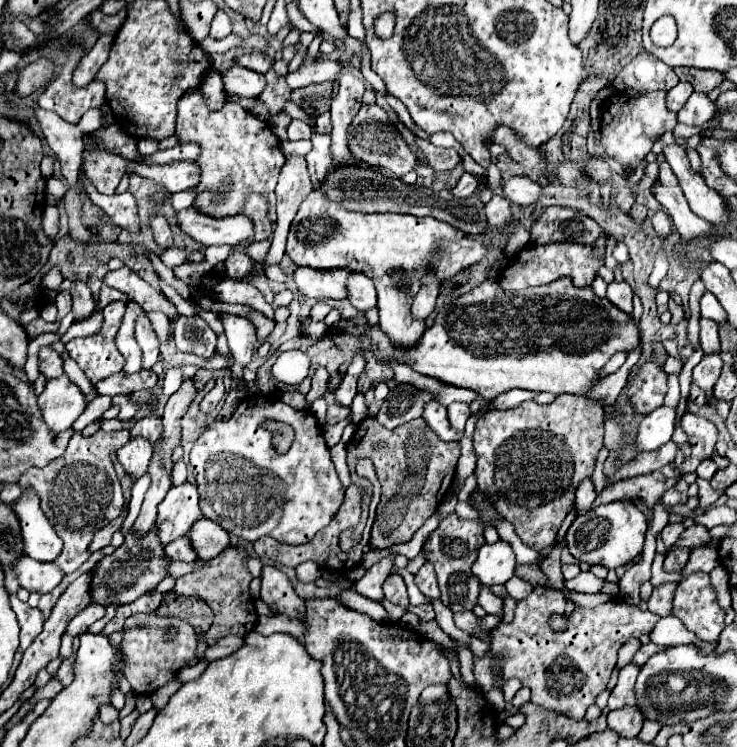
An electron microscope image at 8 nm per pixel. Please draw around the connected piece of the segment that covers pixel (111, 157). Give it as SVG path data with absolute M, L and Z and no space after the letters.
M85 150L81 168L99 192L113 194L121 182L121 176L125 172L137 172L139 164L105 150Z

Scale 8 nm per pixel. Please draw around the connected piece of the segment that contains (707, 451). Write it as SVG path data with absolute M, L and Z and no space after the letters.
M685 412L681 428L685 430L687 438L689 438L691 454L685 458L681 468L675 468L677 478L681 478L683 474L689 474L689 472L695 472L695 468L697 468L697 464L701 464L701 460L711 458L711 454L715 450L715 442L717 442L715 424L707 422L701 416L695 416L691 412Z

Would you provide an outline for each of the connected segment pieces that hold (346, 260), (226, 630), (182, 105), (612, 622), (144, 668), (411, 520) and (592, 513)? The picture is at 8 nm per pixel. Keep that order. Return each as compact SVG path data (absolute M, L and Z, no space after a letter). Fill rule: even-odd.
M313 190L299 206L297 216L291 222L291 230L287 236L287 256L293 260L295 266L309 266L319 270L331 268L349 268L369 276L379 294L379 326L381 330L399 346L415 344L421 334L425 332L423 320L413 320L411 302L413 296L419 292L419 278L427 272L435 272L441 280L455 276L469 264L479 262L491 246L485 246L479 240L467 240L463 232L455 230L447 222L435 220L431 216L415 218L409 214L363 214L363 212L349 212L341 208L337 202L331 202L325 192Z
M241 544L239 546L229 546L217 558L207 560L199 570L181 576L171 590L177 596L197 596L211 606L215 616L213 616L211 628L205 634L207 646L217 644L217 640L221 640L223 636L229 636L229 634L247 636L257 624L255 600L249 594L249 582L253 580L253 576L245 566L247 558L249 558L249 554L245 552L245 548Z
M199 90L187 92L179 100L177 114L177 130L175 136L179 142L199 142L201 144L201 182L193 192L197 192L193 208L205 212L207 216L223 218L239 214L249 192L259 192L267 196L269 202L269 218L275 222L275 186L279 178L279 170L285 164L285 156L281 152L279 138L271 132L269 124L255 118L239 104L225 102L223 110L211 112L205 106L203 94Z
M535 588L525 600L515 606L515 620L511 624L501 622L491 630L491 652L483 658L475 658L475 680L481 692L489 692L501 686L509 678L519 678L523 686L531 690L531 702L549 710L557 710L569 718L581 720L595 698L607 688L613 668L617 666L617 650L629 640L639 638L643 632L651 632L659 616L629 606L623 600L605 602L597 608L577 608L571 612L569 626L563 632L555 632L549 626L553 614L565 614L565 598L559 590ZM493 656L503 656L503 678L495 680L489 666Z
M155 613L129 616L123 624L123 640L119 644L123 658L123 676L129 680L135 694L151 694L173 680L177 670L181 670L189 658L195 658L195 648L195 630L183 620L159 617ZM169 624L175 624L179 628L179 636L175 640L165 640L165 627Z
M371 416L357 426L351 442L347 444L347 462L369 458L381 482L381 504L377 506L377 516L371 530L371 548L381 550L411 540L411 536L435 512L437 504L441 504L449 494L455 480L459 454L461 448L457 442L443 442L431 432L429 426L425 426L421 418L395 430L385 430Z
M619 500L601 504L597 508L579 514L575 522L569 526L565 540L567 540L567 550L575 560L585 562L589 566L601 564L605 568L615 570L619 566L633 562L641 554L645 530L647 530L645 514L633 502Z

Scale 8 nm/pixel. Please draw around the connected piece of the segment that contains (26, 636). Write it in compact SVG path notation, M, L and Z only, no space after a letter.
M11 596L11 608L17 614L17 622L21 626L21 646L17 652L17 660L25 652L25 648L37 638L37 634L43 628L43 614L37 608L31 608L29 604L23 604L17 596Z

